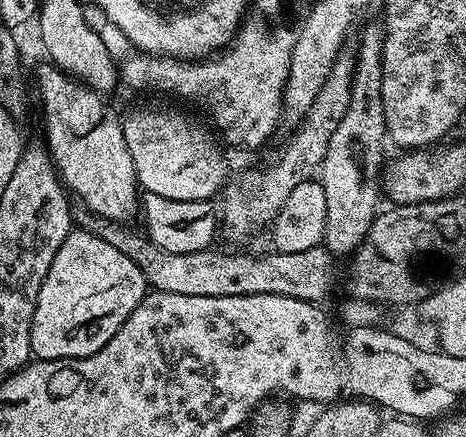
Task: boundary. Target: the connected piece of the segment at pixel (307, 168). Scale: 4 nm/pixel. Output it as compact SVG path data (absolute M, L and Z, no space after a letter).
M344 51L332 63L332 71L328 79L324 79L324 87L320 87L320 95L308 107L308 111L297 122L290 142L282 149L275 165L270 165L261 173L258 169L246 169L238 178L227 180L221 190L220 201L220 237L221 240L231 241L231 246L242 247L246 240L257 229L269 226L274 216L284 207L284 199L296 188L296 183L311 180L321 170L324 155L328 155L328 143L344 119L344 111L348 111L348 103L352 99L352 83L354 82L354 63L356 57L353 52Z

